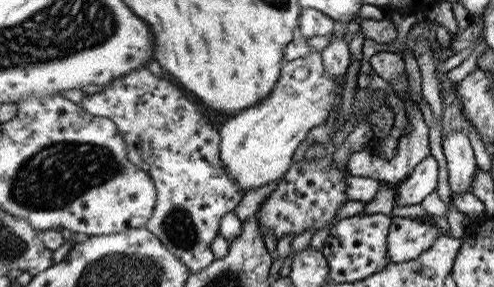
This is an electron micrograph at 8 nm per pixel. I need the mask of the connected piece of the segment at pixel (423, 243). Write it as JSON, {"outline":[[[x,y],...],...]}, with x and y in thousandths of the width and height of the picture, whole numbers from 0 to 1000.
{"outline":[[[791,753],[781,829],[787,916],[814,916],[846,895],[891,826],[891,794],[870,770]]]}

